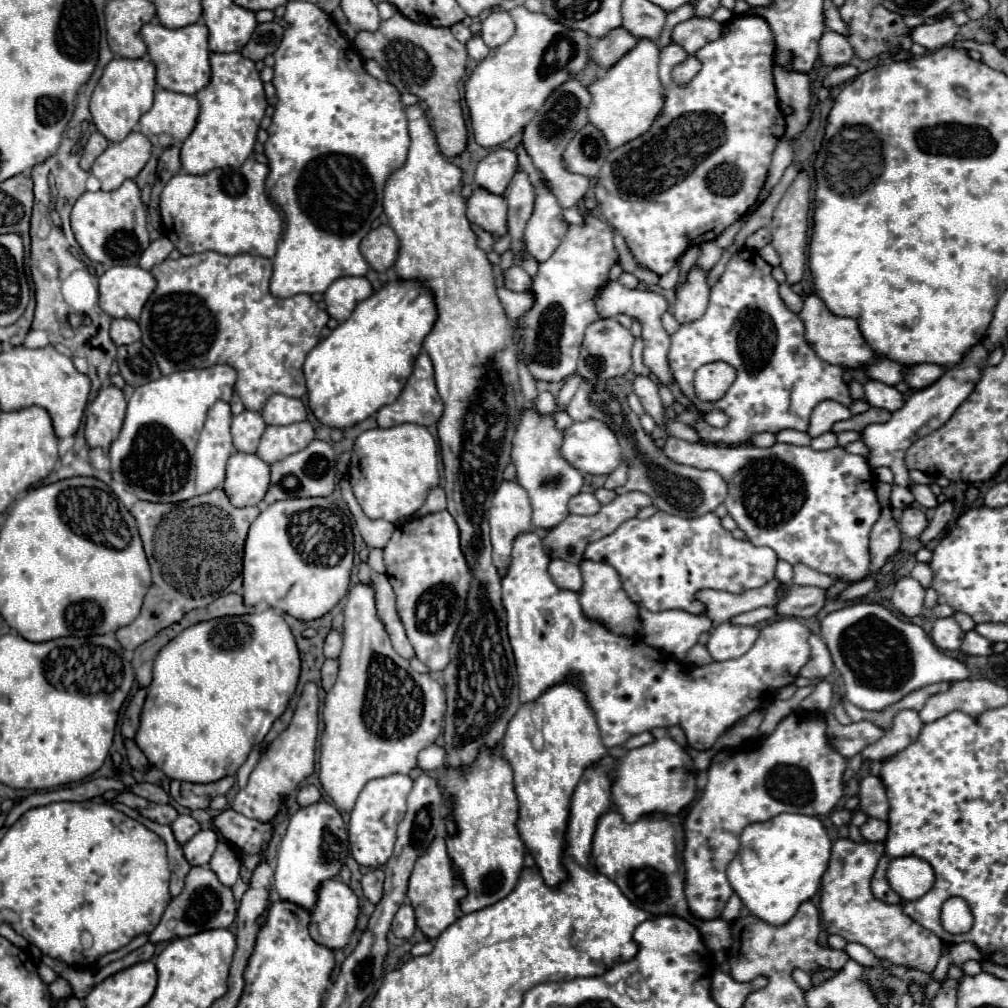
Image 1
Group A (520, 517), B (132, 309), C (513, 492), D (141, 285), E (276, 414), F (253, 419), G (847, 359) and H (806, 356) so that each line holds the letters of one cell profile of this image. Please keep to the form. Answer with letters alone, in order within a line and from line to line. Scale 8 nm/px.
A C
B D
E
F
G
H

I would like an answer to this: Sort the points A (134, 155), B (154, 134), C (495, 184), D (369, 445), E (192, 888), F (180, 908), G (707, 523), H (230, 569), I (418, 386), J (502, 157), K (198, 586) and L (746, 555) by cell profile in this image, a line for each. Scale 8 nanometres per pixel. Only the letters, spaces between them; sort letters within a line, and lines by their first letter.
A
B
C J
D
E F
G L
H K
I

